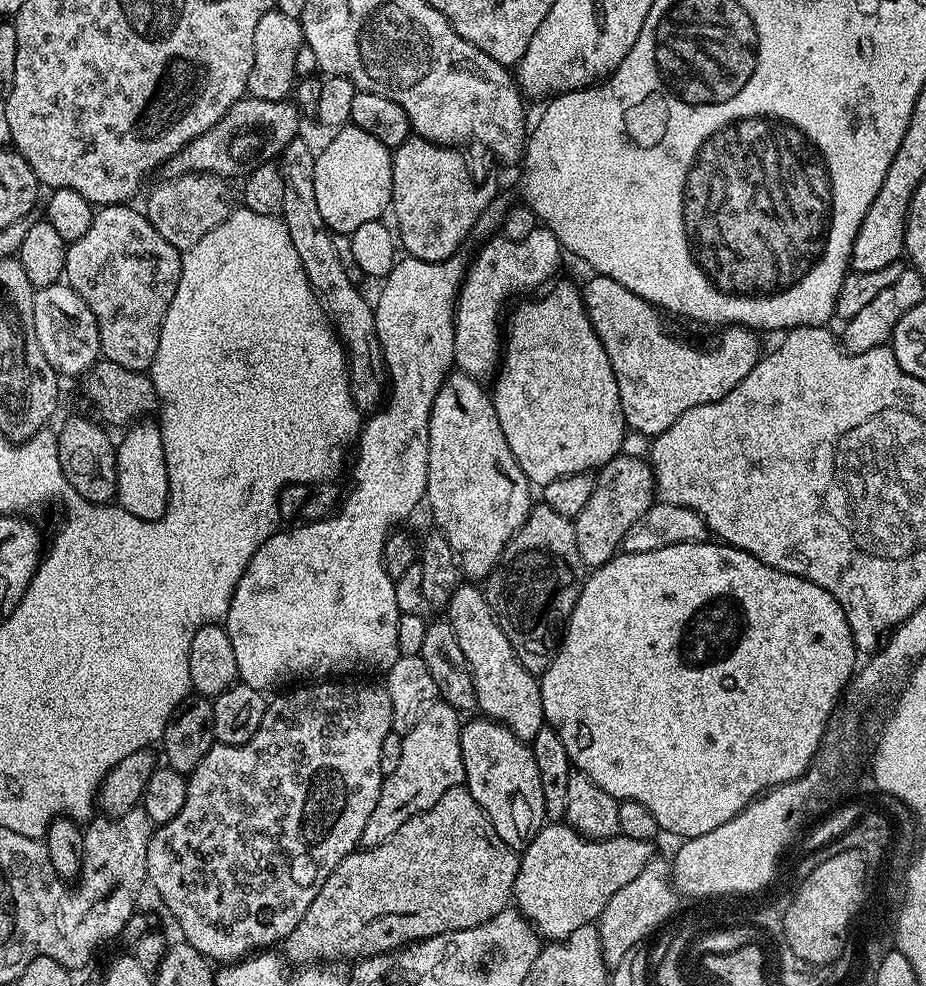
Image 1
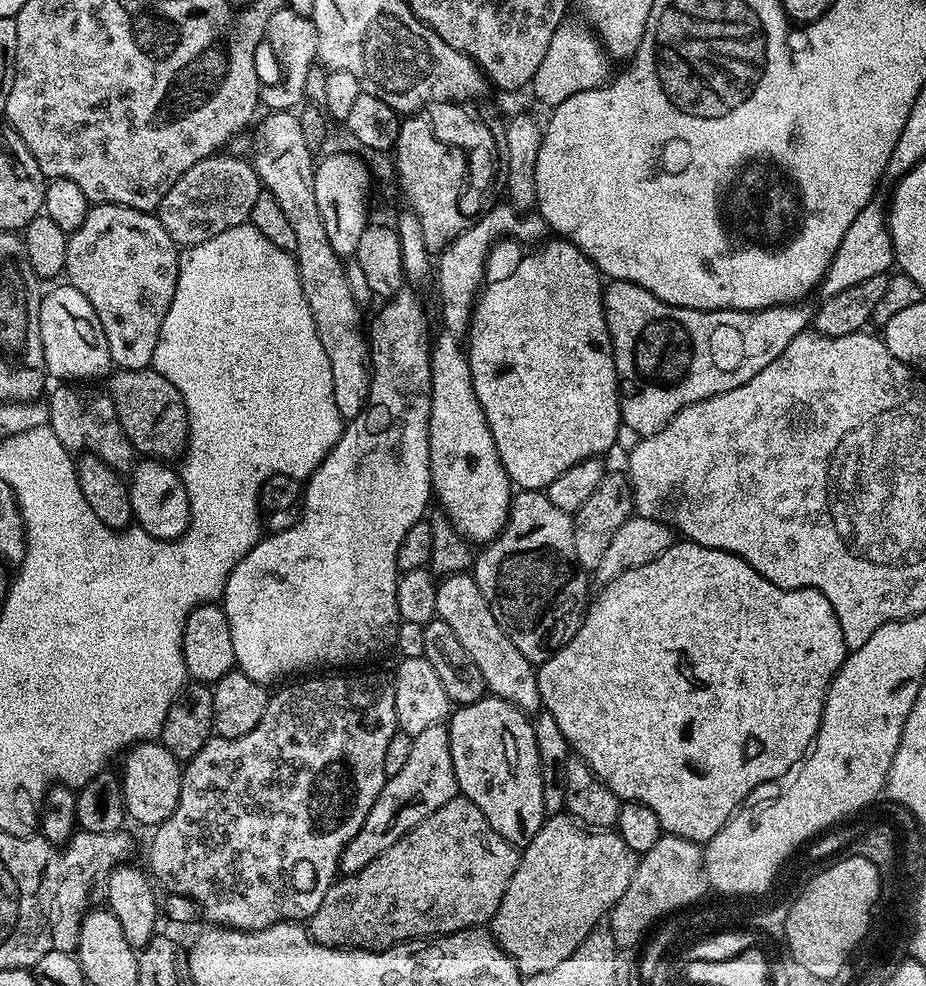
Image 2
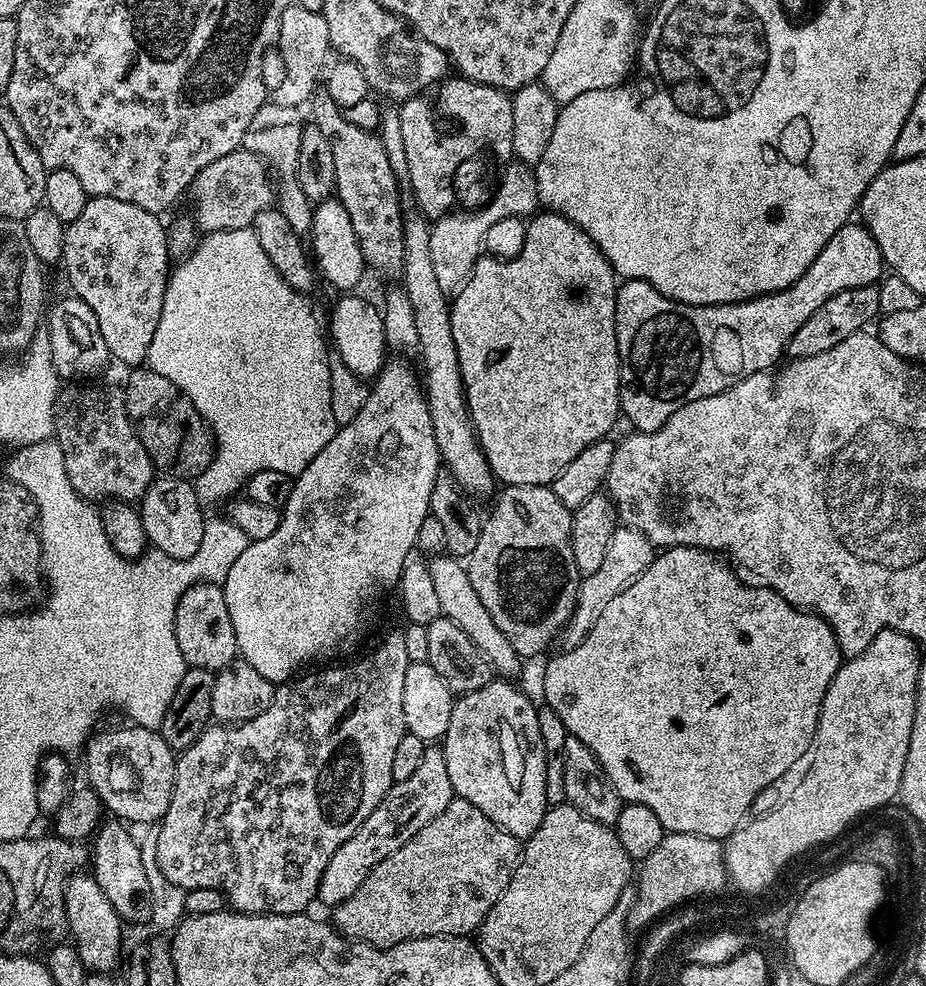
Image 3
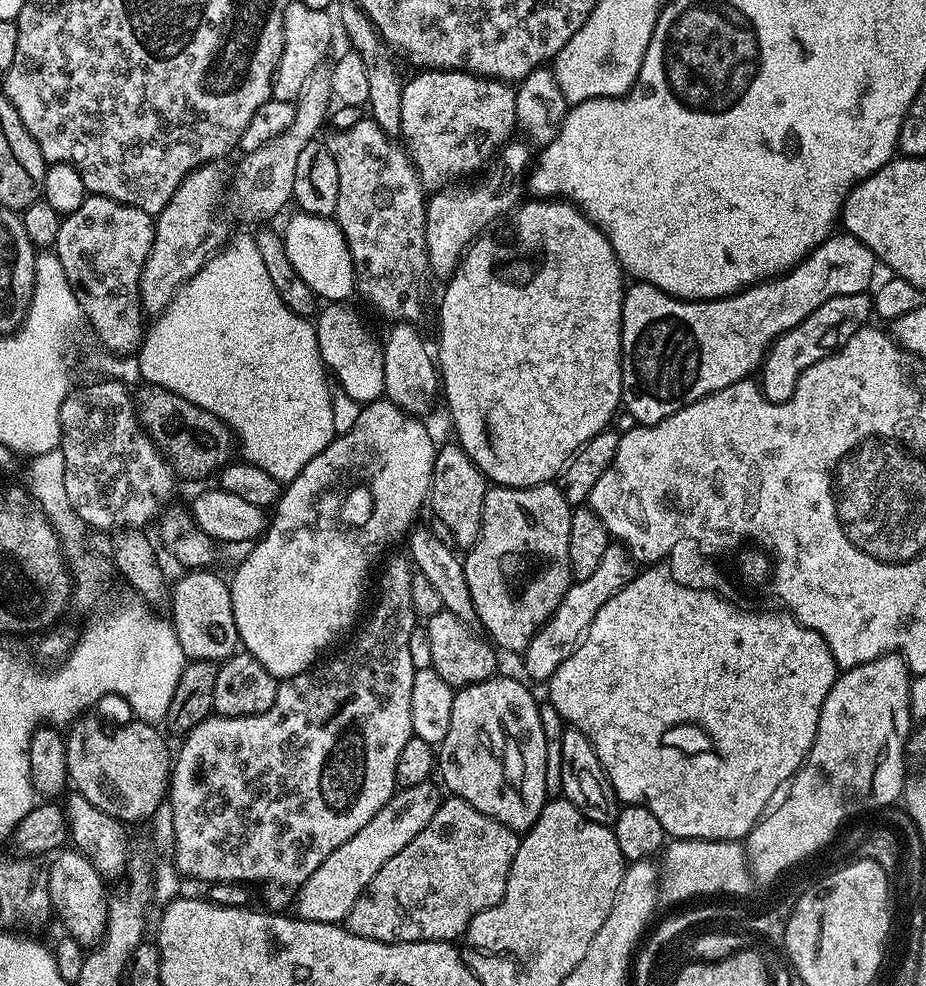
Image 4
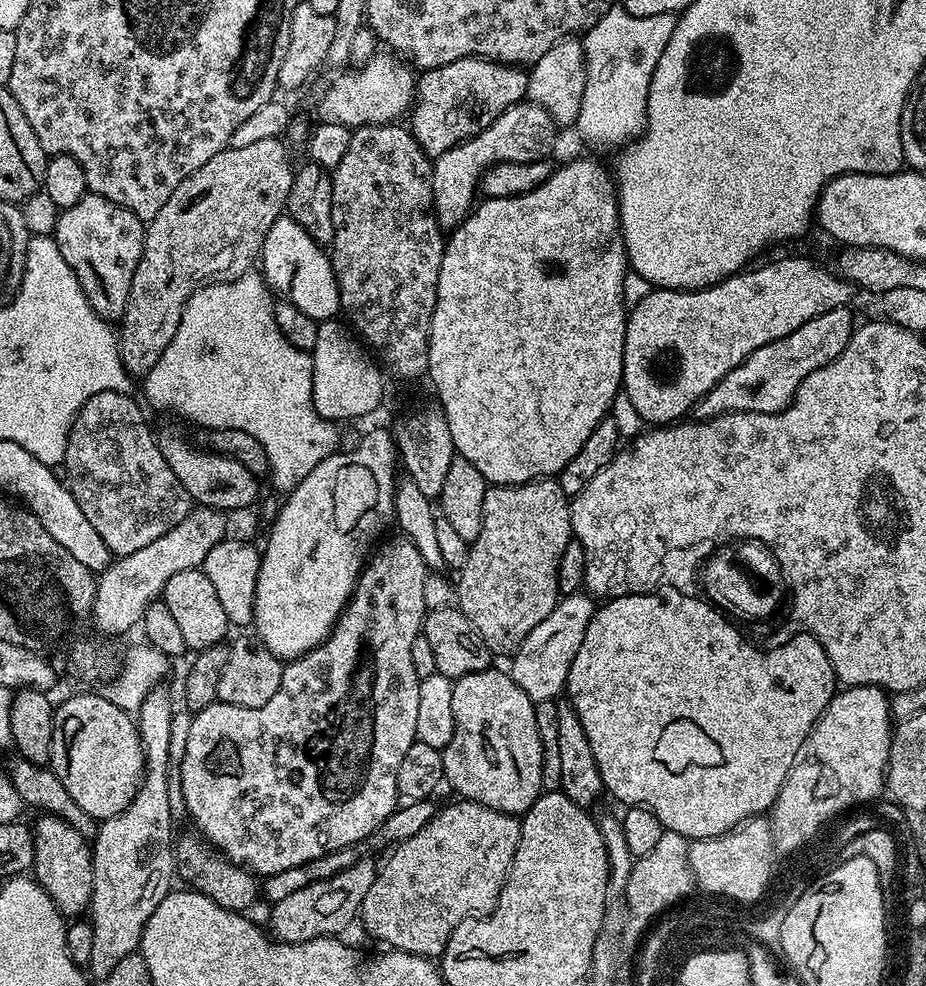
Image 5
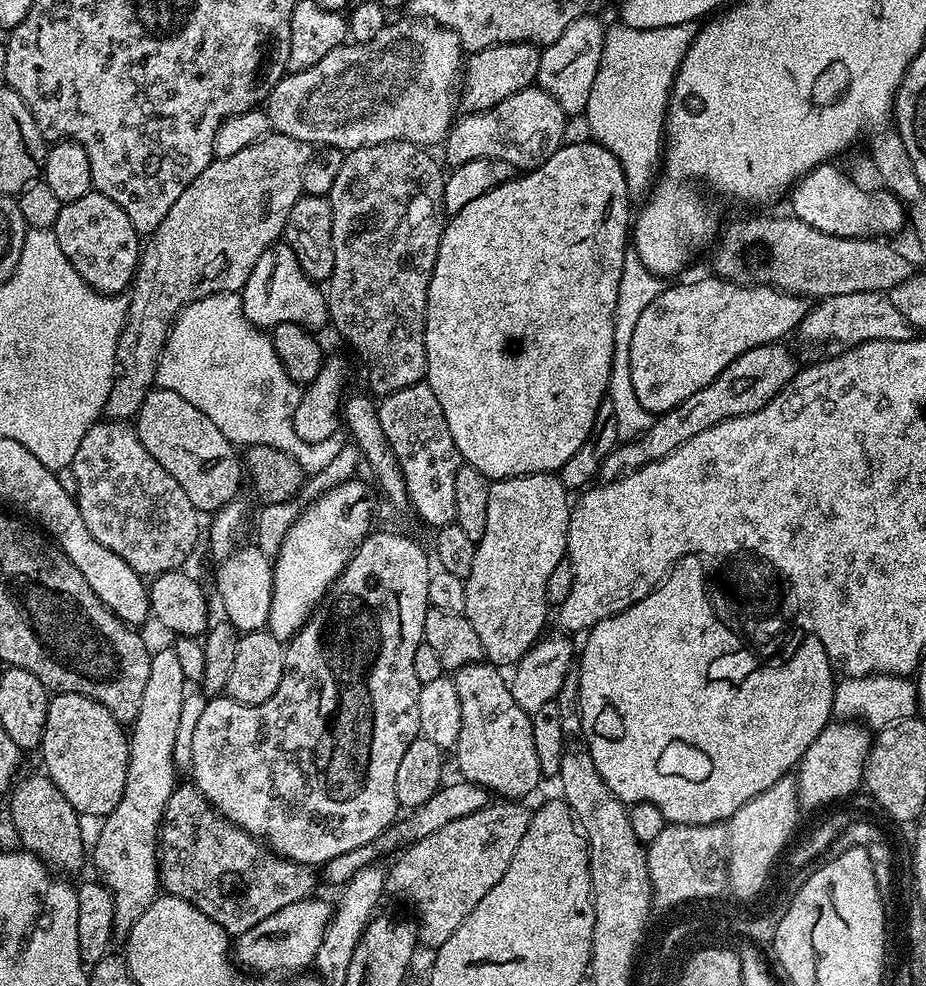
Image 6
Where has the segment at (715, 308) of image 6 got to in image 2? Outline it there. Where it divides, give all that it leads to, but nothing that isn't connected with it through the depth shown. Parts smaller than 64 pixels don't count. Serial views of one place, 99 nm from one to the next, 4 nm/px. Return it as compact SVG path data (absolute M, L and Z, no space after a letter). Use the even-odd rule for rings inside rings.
M873 202L866 205L854 218L850 230L846 230L846 238L838 246L830 266L826 270L824 279L818 285L818 292L821 297L833 296L841 290L847 290L850 286L858 286L858 282L866 282L866 278L883 276L894 264L892 254L892 239L886 219L886 208L883 203ZM614 280L605 287L604 313L612 339L612 357L616 359L616 374L620 382L620 418L623 424L632 427L641 438L650 434L658 434L658 430L666 427L686 406L711 396L717 396L726 390L734 390L734 386L742 386L742 382L750 382L750 378L754 378L754 374L758 374L758 370L770 366L770 362L774 362L774 358L778 358L778 354L782 354L782 350L786 350L786 346L790 346L790 342L794 342L798 333L805 331L814 320L814 308L813 305L808 305L808 302L779 304L773 308L763 308L753 312L743 312L742 310L690 310L682 306L670 306L654 294L650 294L650 290L646 290L629 280Z

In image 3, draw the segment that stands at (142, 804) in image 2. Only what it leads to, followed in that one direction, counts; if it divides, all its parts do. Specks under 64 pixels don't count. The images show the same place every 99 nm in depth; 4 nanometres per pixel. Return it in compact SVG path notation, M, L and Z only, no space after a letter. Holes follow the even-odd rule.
M127 726L117 732L104 732L93 735L83 749L84 764L88 767L87 783L100 796L105 809L121 822L159 822L164 819L170 806L176 777L177 753L160 737L159 731L151 728Z

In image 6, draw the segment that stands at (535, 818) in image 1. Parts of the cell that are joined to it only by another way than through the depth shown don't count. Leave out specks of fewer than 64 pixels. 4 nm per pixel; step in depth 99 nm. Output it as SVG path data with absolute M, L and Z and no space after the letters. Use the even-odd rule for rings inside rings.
M481 662L455 669L454 679L458 690L458 700L462 702L462 730L458 734L458 742L454 749L456 764L460 767L459 775L471 784L487 788L489 793L516 802L520 796L528 796L542 783L538 753L534 750L534 730L530 713L522 710L518 702L514 702L514 694L506 676L495 664Z

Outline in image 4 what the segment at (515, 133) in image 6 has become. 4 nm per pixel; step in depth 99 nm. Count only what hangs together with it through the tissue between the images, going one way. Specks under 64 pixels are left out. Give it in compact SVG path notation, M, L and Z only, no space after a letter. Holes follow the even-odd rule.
M517 138L509 139L508 142L504 145L503 148L500 149L500 151L498 153L498 161L500 160L500 169L497 170L496 176L498 179L504 180L504 181L502 181L501 184L497 186L496 192L492 192L491 178L488 176L484 176L481 178L481 180L474 181L473 184L458 184L458 183L462 183L462 182L449 182L449 183L445 184L443 187L435 189L435 191L433 191L431 193L431 195L429 195L432 197L430 197L430 198L427 197L427 200L426 200L426 203L424 206L424 210L423 210L424 229L426 230L426 252L428 254L428 267L429 267L431 275L433 277L436 277L436 276L444 276L443 278L451 277L452 273L455 272L457 265L460 264L460 257L461 257L462 253L465 251L465 249L467 249L468 245L471 244L472 241L476 239L477 236L481 235L481 233L483 233L485 231L485 229L487 229L484 227L486 227L487 224L494 223L495 220L498 219L499 216L503 214L503 212L505 212L505 214L511 213L513 211L513 209L515 209L517 207L518 199L516 200L516 195L519 194L520 188L518 185L515 184L515 180L518 179L520 175L521 175L520 179L521 179L521 177L523 177L525 175L526 169L529 167L530 161L533 159L534 152L531 152L531 150L533 151L533 149L531 147L529 147L529 145L527 143L525 143L525 141L523 139L521 139L522 141L516 140L516 139Z

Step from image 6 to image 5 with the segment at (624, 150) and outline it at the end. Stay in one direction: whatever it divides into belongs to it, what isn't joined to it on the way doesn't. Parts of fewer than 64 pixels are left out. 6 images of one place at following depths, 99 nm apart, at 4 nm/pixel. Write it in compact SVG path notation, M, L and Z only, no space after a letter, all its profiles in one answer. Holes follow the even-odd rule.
M613 6L598 18L598 22L583 33L584 65L586 66L586 90L582 90L582 110L574 128L592 144L620 144L635 141L648 122L648 95L654 68L670 34L674 34L677 17L670 12L656 12L653 16L635 16L622 6Z

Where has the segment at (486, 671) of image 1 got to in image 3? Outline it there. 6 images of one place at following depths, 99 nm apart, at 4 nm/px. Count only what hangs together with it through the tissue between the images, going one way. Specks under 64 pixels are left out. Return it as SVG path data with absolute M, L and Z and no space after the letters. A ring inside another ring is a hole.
M441 554L432 561L427 561L426 567L430 579L434 582L434 595L438 598L440 614L450 618L450 622L457 624L466 634L466 638L470 638L470 642L478 646L478 650L484 655L497 677L512 678L522 664L522 657L516 653L514 646L510 646L510 638L506 638L506 634L498 630L494 618L490 618L490 610L482 606L482 598L478 598L474 585L470 582L467 567L457 557L447 554Z

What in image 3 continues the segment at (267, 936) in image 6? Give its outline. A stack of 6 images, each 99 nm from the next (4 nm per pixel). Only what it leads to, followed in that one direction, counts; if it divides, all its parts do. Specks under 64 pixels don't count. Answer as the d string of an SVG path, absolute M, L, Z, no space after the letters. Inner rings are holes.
M425 747L418 770L414 770L410 778L395 781L382 802L378 802L370 818L366 818L366 822L362 822L362 826L354 830L351 838L342 842L338 850L334 850L334 858L330 858L320 879L319 903L335 906L350 898L350 894L354 894L354 890L362 886L371 868L390 858L394 850L402 850L402 846L406 846L406 842L410 842L410 838L414 838L414 834L418 834L418 830L422 830L426 822L438 818L438 814L442 814L442 810L450 806L452 799L454 793L450 786L450 773L446 770L443 747Z

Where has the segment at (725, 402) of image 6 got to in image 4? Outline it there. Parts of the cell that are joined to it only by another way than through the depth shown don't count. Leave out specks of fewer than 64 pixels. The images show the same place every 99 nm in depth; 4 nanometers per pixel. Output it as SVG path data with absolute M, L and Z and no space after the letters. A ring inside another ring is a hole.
M868 292L858 294L842 294L830 298L830 302L822 302L814 314L810 314L798 326L789 332L783 332L778 339L772 341L758 369L758 387L771 404L786 402L794 394L798 386L798 378L814 362L822 362L822 358L833 356L858 330L873 319L872 297Z

